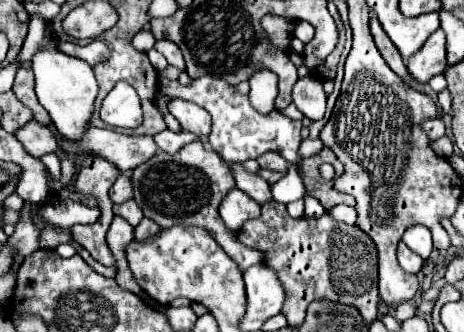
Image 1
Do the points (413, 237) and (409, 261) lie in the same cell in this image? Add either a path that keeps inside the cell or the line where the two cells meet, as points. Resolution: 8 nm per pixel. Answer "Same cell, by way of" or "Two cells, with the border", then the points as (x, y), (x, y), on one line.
Two cells, with the border (401, 241), (412, 252), (415, 252), (425, 260)

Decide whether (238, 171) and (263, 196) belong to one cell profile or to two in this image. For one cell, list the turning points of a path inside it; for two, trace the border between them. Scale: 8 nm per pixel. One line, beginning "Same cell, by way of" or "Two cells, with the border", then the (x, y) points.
Same cell, by way of (251, 187)

